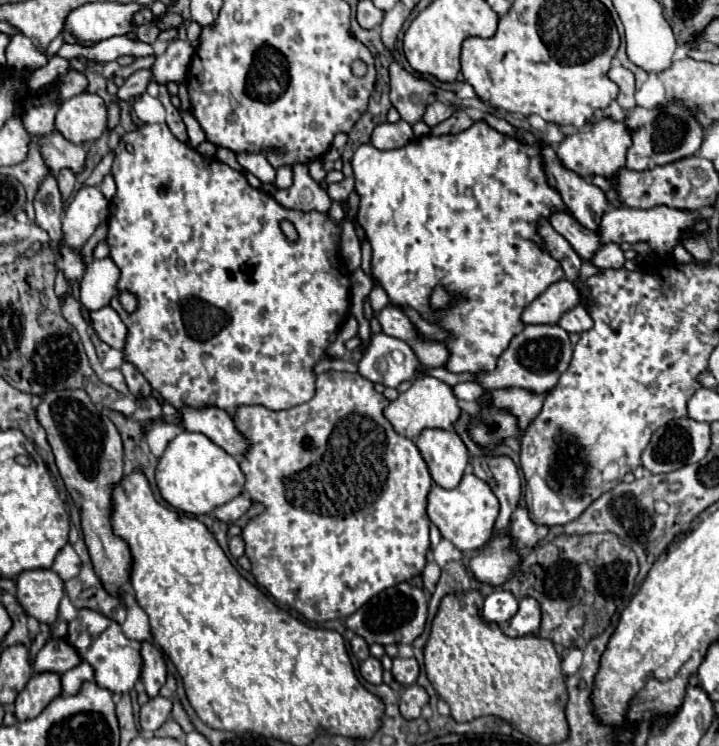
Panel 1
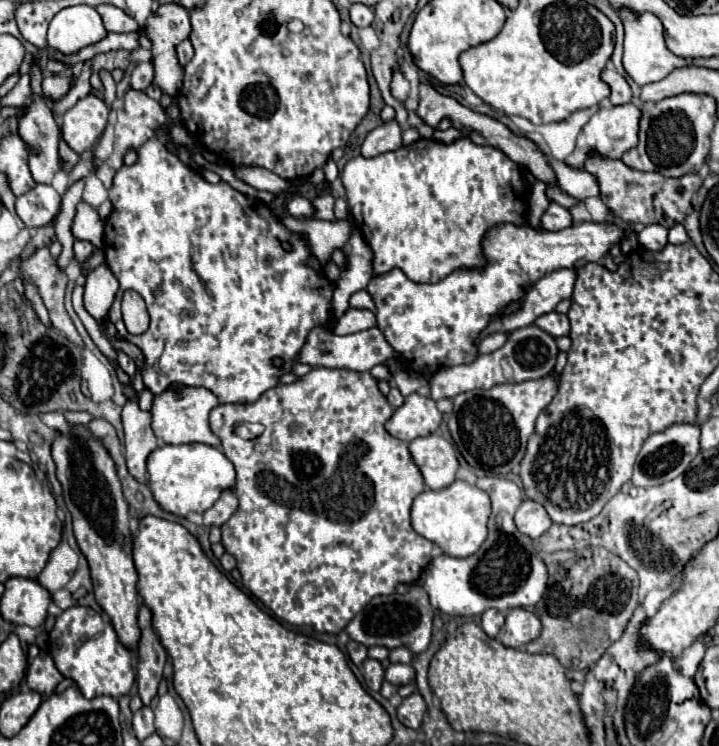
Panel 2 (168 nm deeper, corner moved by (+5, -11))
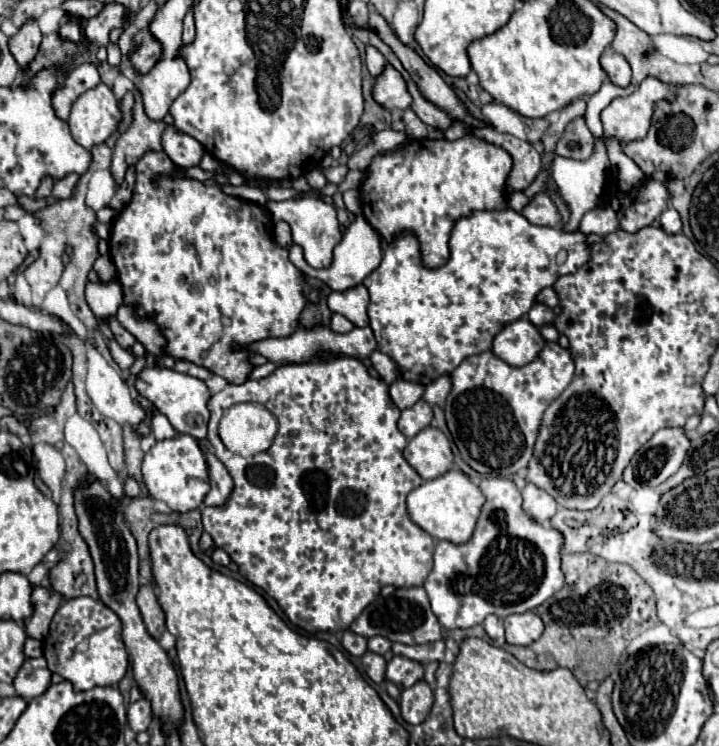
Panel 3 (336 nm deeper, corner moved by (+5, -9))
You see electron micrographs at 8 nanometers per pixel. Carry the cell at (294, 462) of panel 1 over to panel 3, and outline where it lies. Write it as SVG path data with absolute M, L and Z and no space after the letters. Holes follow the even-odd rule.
M343 356L343 358L335 358L331 362L305 362L305 364L295 364L295 366L279 366L267 378L247 380L241 386L227 384L221 392L211 396L209 410L211 410L211 420L209 420L207 440L215 446L215 456L225 464L235 486L233 486L233 492L231 492L225 506L203 508L203 528L205 528L205 532L209 532L213 536L213 542L219 548L223 548L231 556L231 560L239 566L241 576L247 578L253 586L261 588L265 594L269 594L281 606L281 610L285 612L285 616L289 618L291 624L295 624L295 626L299 626L307 632L347 630L349 624L363 612L363 608L373 602L373 598L381 592L383 586L393 584L395 588L403 588L403 586L421 586L423 584L425 576L431 570L431 558L433 558L435 542L425 530L421 530L415 522L409 520L409 514L407 514L407 508L405 508L407 494L413 488L417 488L423 480L403 458L401 450L407 446L407 438L397 428L397 420L399 420L401 410L395 408L393 400L389 398L389 386L381 378L373 378L369 374L369 370L363 366L361 360ZM241 402L259 402L279 420L279 432L277 432L273 444L269 446L269 450L259 452L259 454L249 456L249 458L227 450L223 446L221 438L219 438L219 432L217 432L217 426L219 426L223 412L227 408L231 408L233 404L241 404ZM293 430L297 432L297 436L291 436Z

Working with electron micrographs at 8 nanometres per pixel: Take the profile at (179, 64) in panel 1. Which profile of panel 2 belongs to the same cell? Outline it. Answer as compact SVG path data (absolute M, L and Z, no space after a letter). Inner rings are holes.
M183 40L183 42L177 46L177 56L179 56L181 66L185 66L185 64L193 58L193 46L191 46L191 40Z

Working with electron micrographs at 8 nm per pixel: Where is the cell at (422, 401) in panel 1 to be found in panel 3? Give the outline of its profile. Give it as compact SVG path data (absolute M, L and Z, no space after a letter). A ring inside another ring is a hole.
M417 400L411 408L405 408L401 412L401 418L399 418L399 430L407 436L407 438L413 438L419 430L427 428L433 420L433 410L431 406L425 402L425 400Z

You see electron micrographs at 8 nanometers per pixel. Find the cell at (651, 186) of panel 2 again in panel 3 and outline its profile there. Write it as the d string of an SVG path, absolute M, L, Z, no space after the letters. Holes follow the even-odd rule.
M577 118L573 124L577 130L575 132L571 128L565 130L563 138L555 148L555 154L565 158L575 158L575 160L587 160L595 150L595 136L591 134L583 118Z

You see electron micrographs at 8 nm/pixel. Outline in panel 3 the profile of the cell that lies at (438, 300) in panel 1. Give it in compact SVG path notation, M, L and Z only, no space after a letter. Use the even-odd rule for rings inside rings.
M507 208L507 210L493 210L493 212L473 212L471 216L465 216L461 220L457 220L455 228L453 228L453 234L451 234L451 240L449 240L449 248L451 248L451 256L449 256L449 262L437 270L427 270L423 268L421 264L421 254L419 254L419 242L413 234L403 234L401 238L397 238L393 244L385 244L383 242L383 260L379 264L379 268L375 268L365 280L363 280L363 286L367 288L369 286L369 296L371 296L371 304L369 304L369 320L371 320L371 328L375 332L375 340L377 340L377 350L381 350L383 354L391 356L397 366L399 366L399 372L403 376L403 380L409 380L409 382L417 382L417 384L429 384L433 382L435 378L443 376L443 374L451 374L465 358L469 356L475 356L475 354L481 354L483 350L491 350L491 342L495 338L495 334L509 322L515 322L519 320L521 316L527 314L527 310L531 310L533 302L535 302L535 296L547 288L547 286L553 286L555 280L559 276L565 276L565 274L571 274L575 272L579 266L583 266L583 262L587 262L587 258L591 258L591 244L587 242L587 234L575 230L575 232L567 232L563 228L551 228L551 226L535 226L531 224L523 214Z

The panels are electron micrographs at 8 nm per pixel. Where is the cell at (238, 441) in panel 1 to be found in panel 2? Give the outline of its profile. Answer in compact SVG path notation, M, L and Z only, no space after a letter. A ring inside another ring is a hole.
M171 386L165 392L153 396L151 402L151 426L157 438L165 444L189 444L203 442L219 448L219 438L209 428L209 412L219 404L217 396L207 388L189 388L189 386Z

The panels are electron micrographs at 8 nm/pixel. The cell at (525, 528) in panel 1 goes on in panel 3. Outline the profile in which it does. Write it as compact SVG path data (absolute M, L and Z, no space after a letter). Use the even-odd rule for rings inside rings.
M533 484L523 488L523 510L535 518L539 524L547 524L547 520L557 512L557 502L543 490Z

